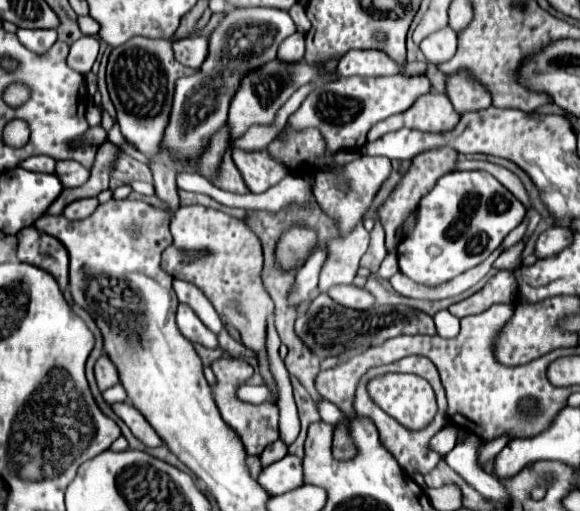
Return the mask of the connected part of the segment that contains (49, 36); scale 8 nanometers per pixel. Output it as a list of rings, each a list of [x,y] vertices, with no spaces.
[[[19,29],[17,37],[29,51],[43,55],[57,41],[57,31],[53,31],[53,29]]]

